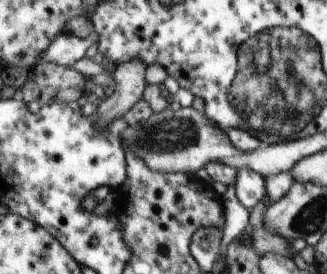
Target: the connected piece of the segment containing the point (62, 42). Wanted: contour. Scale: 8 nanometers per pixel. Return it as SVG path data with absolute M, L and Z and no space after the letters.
M94 31L84 39L62 33L51 41L51 46L48 46L48 49L41 55L40 62L50 62L68 67L82 58L86 49L94 42L97 42L97 35Z

